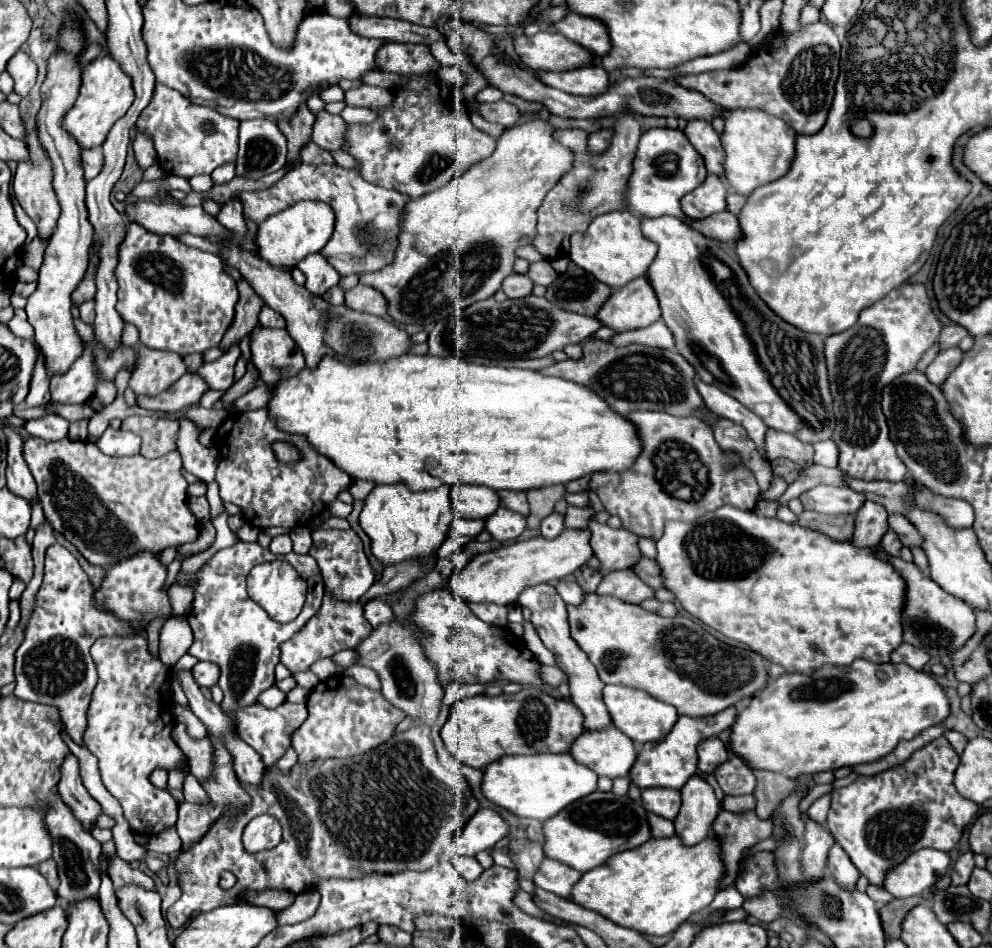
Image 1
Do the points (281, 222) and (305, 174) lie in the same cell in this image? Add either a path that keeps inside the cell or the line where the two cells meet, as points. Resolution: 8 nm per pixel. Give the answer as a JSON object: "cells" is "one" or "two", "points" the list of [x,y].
{"cells":"two","points":[[259,224],[264,219],[295,205],[298,201],[325,201],[334,210],[336,224],[334,234],[320,252]]}

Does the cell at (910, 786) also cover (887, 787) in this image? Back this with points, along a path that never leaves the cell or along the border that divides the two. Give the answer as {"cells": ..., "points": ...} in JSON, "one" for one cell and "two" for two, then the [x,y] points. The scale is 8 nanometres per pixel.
{"cells":"one","points":[[899,800]]}

